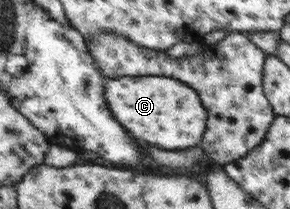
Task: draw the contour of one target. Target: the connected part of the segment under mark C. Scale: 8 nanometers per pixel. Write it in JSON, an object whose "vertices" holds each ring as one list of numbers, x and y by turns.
{"vertices":[[121,76,106,79,104,98,107,99,108,108,114,119,120,124,123,123,127,131,131,131,131,137,137,137,139,141,145,141,159,149,175,151,198,146,206,126,206,111,197,92,181,80,169,76]]}

